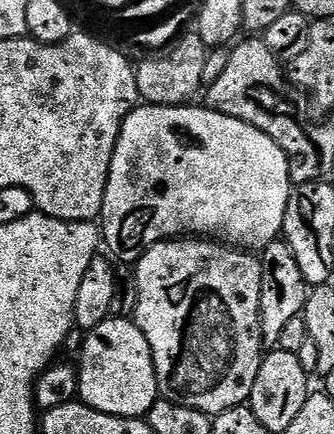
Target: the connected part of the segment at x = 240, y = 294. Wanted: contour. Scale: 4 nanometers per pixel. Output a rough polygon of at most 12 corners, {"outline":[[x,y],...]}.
{"outline":[[178,237],[135,264],[160,394],[215,417],[263,358],[256,254]]}

